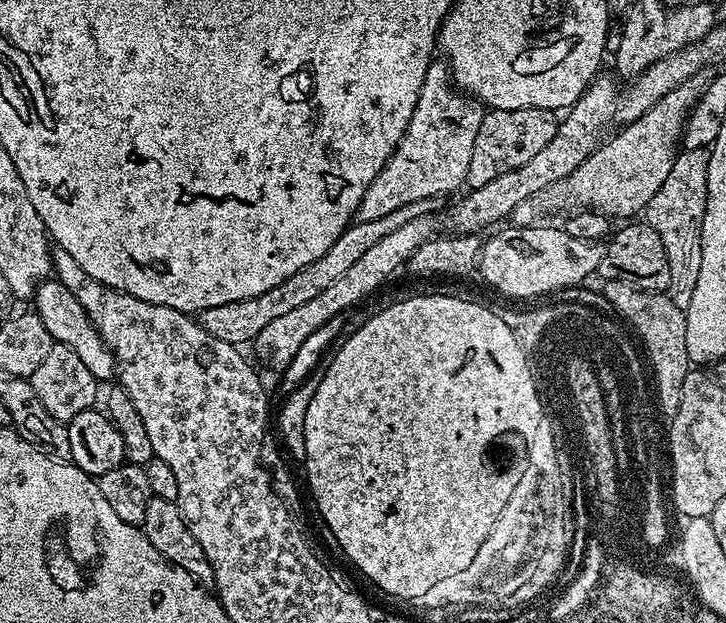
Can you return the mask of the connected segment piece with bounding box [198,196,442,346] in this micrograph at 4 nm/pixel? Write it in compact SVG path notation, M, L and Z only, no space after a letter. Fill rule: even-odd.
M435 196L426 198L422 202L410 202L410 206L402 206L401 209L386 214L386 218L376 218L374 222L365 220L353 222L340 235L338 242L334 242L334 246L330 246L330 250L326 250L326 254L322 254L322 258L310 262L310 266L302 266L302 270L290 274L290 278L286 278L286 282L278 282L278 286L274 286L271 290L266 290L266 294L258 294L254 298L226 302L223 306L210 306L206 311L199 313L198 323L202 330L206 330L206 334L214 334L214 338L219 338L221 342L230 342L237 346L251 345L268 323L275 322L289 310L294 310L298 306L303 306L305 302L318 298L318 294L322 294L322 290L326 290L331 284L338 282L338 278L342 278L342 274L346 274L346 270L350 270L350 266L354 266L354 262L358 262L358 258L362 258L362 254L366 254L366 250L371 250L378 242L382 242L382 238L386 238L386 234L394 234L394 230L402 230L402 226L406 226L406 222L411 222L414 218L439 213L440 204L442 204L441 197Z

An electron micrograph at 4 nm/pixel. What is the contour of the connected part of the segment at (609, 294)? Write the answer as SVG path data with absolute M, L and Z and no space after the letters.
M604 280L602 293L611 304L611 311L617 312L615 315L636 331L635 339L650 365L655 401L659 411L670 418L678 410L678 402L682 398L682 382L686 382L686 374L690 370L690 361L686 354L685 309L674 306L672 299L663 292L647 292L621 280Z

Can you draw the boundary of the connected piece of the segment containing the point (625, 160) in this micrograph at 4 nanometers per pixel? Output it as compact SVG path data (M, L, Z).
M707 71L699 72L694 74L694 78L682 82L682 86L670 90L670 94L666 94L666 98L658 98L658 102L654 102L654 106L650 110L646 110L646 114L642 114L642 118L638 118L632 124L624 125L611 138L605 139L600 147L590 154L590 158L586 162L582 162L582 166L578 166L578 170L574 170L574 174L570 174L562 182L558 182L553 188L548 189L547 192L518 205L512 211L511 223L517 228L527 228L533 222L539 221L536 219L547 208L579 210L585 206L596 212L605 212L610 218L617 218L616 216L639 217L636 215L639 212L641 215L647 209L650 198L654 198L654 194L658 194L662 182L666 182L667 176L670 175L670 166L674 166L678 149L682 144L684 124L688 120L688 115L692 113L692 107L696 105L698 98L706 90L709 79Z

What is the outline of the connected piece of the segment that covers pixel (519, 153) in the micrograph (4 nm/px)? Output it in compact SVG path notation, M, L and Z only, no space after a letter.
M523 108L522 110L485 111L482 126L478 126L478 138L474 142L474 155L470 158L470 170L466 181L469 189L486 186L500 174L510 174L510 170L518 170L538 154L550 146L550 138L558 130L560 120L551 108Z

